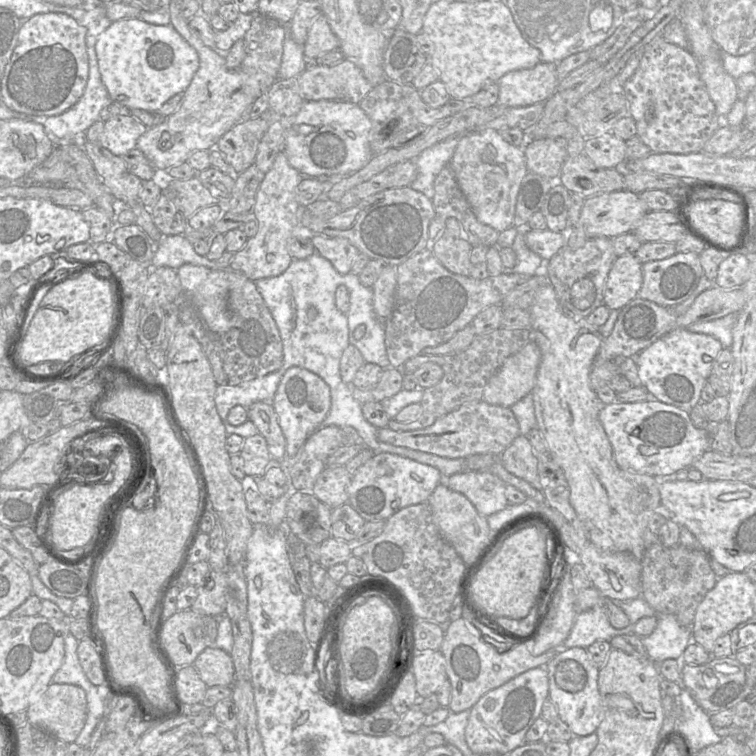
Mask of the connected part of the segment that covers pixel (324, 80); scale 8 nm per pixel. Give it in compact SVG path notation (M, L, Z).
M347 59L331 67L309 63L298 80L305 101L359 104L373 89L361 69Z

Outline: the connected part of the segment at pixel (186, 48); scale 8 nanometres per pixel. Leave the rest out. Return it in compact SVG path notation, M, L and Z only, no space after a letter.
M140 18L112 22L98 36L95 51L101 79L110 99L129 109L158 112L171 97L185 92L199 68L197 51L172 25L153 25Z

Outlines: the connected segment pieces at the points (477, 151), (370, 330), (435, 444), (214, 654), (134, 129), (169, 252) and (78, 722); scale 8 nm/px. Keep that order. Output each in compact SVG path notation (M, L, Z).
M485 129L463 136L459 140L449 165L454 172L460 189L480 223L492 227L499 233L513 226L517 197L522 180L528 173L523 147L511 145L504 140L499 131Z
M376 315L376 318L372 318L372 323L368 323L365 327L364 336L349 344L360 351L366 363L377 364L383 369L390 367L385 347L384 321Z
M483 399L461 405L424 429L398 432L385 427L377 430L377 439L381 442L448 459L466 459L477 454L501 455L519 435L519 424L511 408L492 405Z
M217 647L204 649L193 663L202 681L208 686L232 686L235 670L229 653Z
M118 115L104 123L99 144L115 156L123 156L136 148L147 127L131 116Z
M162 234L161 239L155 244L152 268L166 266L177 270L184 264L204 266L211 270L219 269L214 261L197 254L186 236Z
M51 682L26 714L31 724L65 743L73 743L86 722L86 694L79 686Z

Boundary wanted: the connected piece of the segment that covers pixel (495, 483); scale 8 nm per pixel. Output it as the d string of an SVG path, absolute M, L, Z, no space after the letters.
M463 471L444 478L442 483L452 491L464 495L484 517L508 506L506 484L490 471Z

